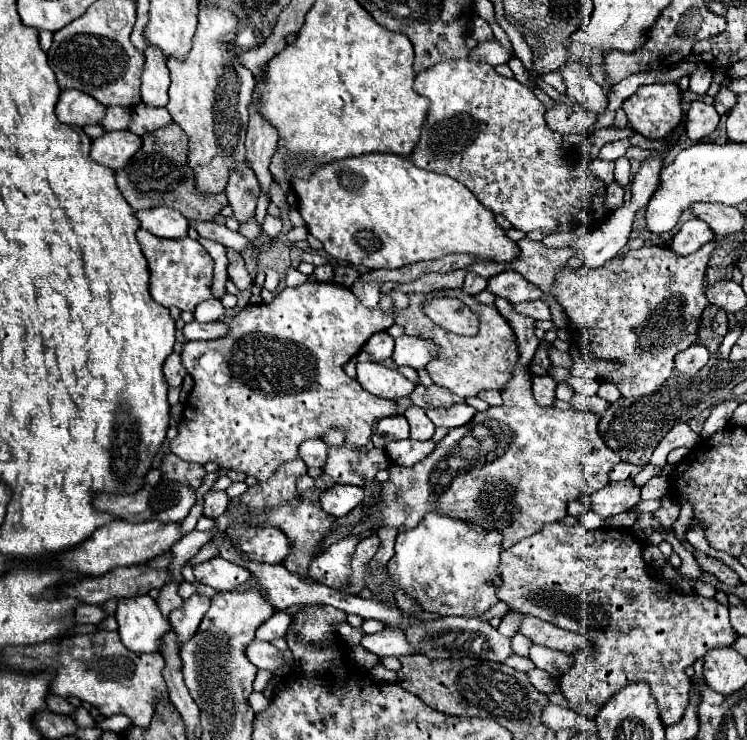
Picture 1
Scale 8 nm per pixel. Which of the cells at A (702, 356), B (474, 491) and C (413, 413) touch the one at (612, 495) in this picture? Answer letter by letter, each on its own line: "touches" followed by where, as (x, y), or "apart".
A: apart
B: touches (600, 489)
C: apart

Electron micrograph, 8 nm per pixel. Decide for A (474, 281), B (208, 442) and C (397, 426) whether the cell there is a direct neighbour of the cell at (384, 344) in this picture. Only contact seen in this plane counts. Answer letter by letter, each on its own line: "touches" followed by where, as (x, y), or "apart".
A: apart
B: touches (371, 336)
C: apart

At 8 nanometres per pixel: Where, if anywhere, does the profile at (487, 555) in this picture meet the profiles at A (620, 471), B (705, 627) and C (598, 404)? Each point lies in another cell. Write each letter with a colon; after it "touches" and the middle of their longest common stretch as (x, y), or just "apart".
A: apart
B: touches (499, 575)
C: apart

